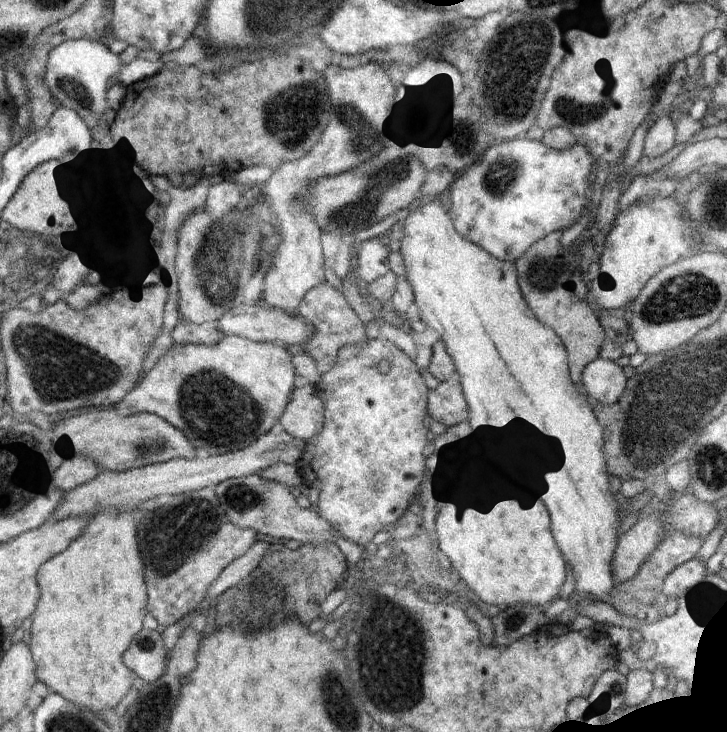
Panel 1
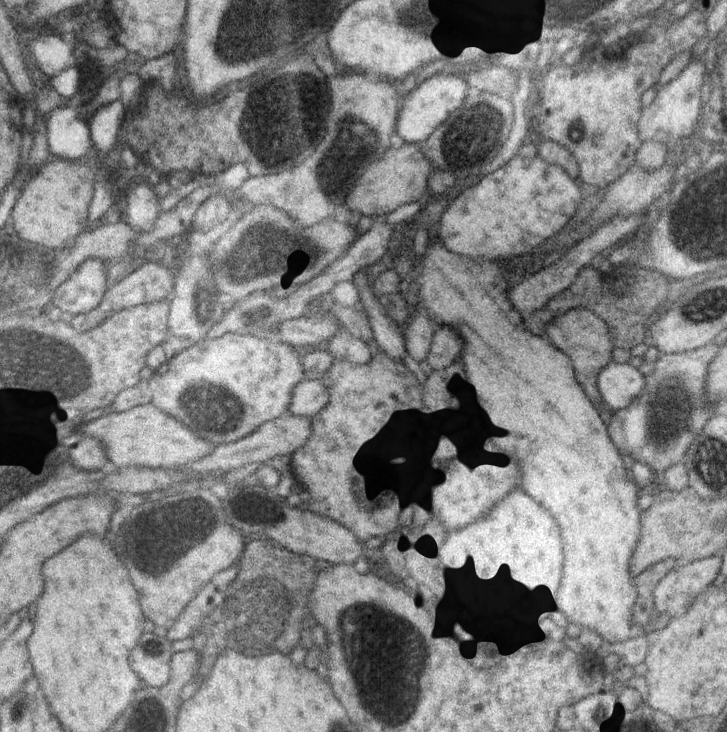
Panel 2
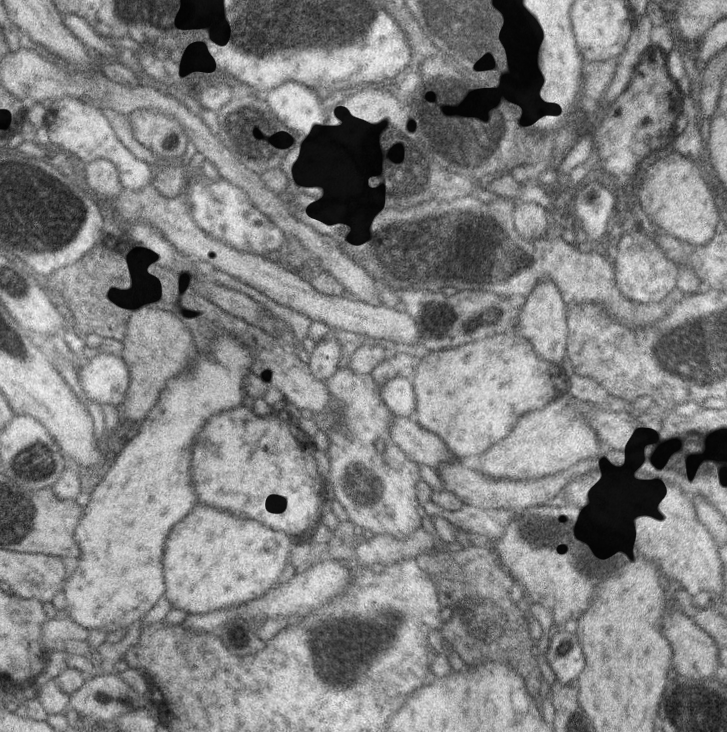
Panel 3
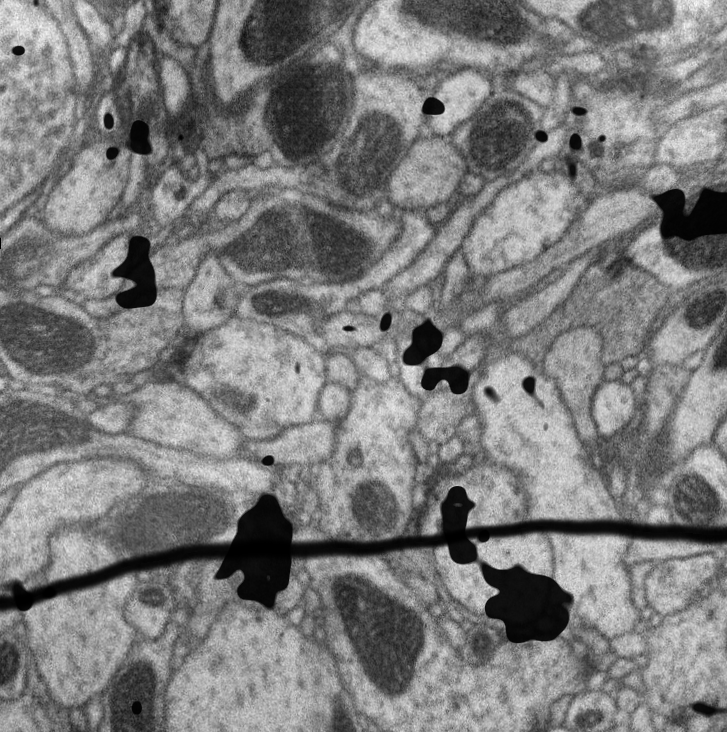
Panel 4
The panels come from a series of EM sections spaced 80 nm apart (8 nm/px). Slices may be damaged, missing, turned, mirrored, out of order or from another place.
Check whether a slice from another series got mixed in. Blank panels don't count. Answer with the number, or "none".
none

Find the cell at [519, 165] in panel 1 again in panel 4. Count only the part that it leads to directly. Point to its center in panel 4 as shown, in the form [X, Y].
[537, 213]

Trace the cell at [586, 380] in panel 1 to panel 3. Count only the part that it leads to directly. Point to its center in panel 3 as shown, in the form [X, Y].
[104, 380]

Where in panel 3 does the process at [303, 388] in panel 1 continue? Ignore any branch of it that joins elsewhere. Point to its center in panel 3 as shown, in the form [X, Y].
[397, 394]

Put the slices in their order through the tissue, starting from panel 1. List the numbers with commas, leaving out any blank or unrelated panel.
1, 2, 4, 3

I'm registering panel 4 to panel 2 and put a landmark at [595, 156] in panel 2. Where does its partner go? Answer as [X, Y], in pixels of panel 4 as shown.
[617, 169]

